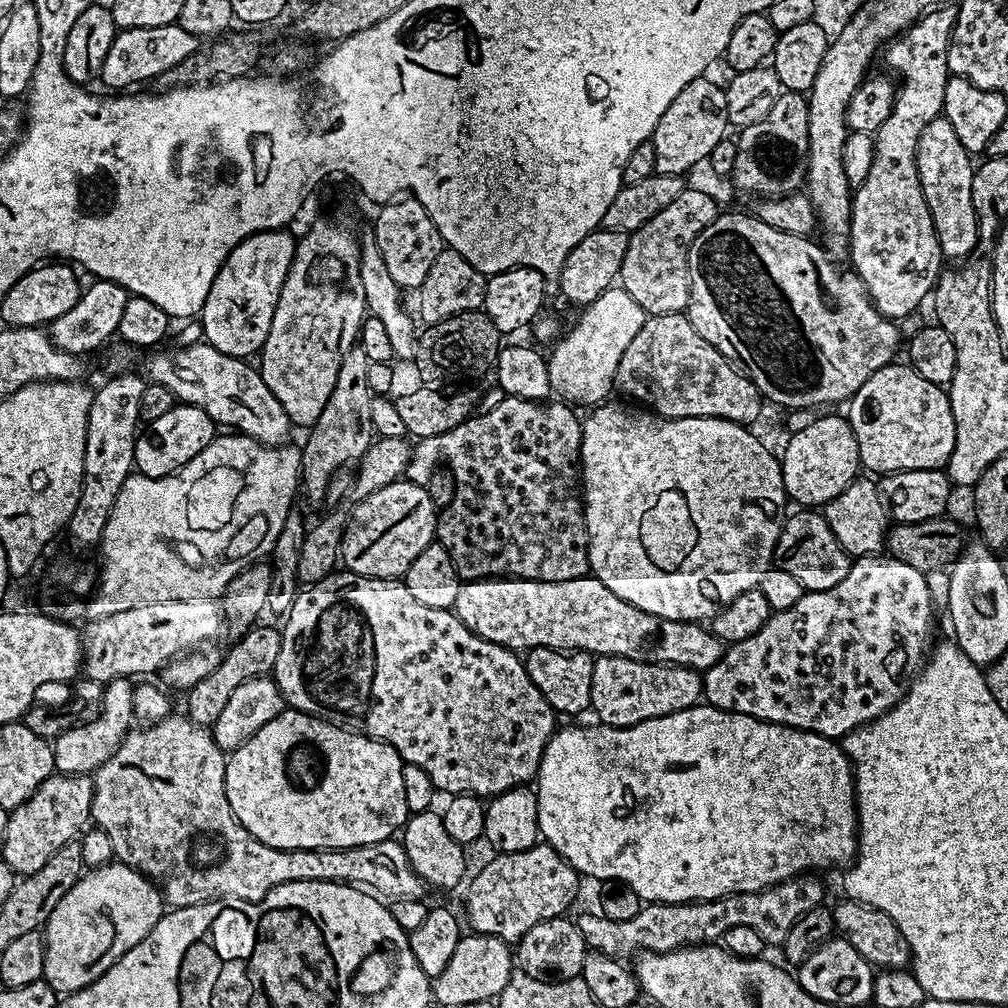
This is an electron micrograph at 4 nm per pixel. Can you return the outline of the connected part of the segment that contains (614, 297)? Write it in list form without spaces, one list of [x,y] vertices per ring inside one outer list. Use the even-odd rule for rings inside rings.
[[[619,286],[606,289],[593,304],[587,305],[576,320],[576,325],[561,335],[547,353],[548,373],[553,393],[569,405],[595,406],[613,395],[618,362],[634,334],[642,330],[646,314],[630,294]]]

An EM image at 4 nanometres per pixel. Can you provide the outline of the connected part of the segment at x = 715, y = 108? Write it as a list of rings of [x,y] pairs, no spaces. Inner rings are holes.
[[[701,78],[690,82],[682,90],[682,94],[678,94],[678,98],[674,98],[674,102],[670,102],[670,106],[666,106],[666,114],[662,114],[662,118],[658,118],[658,126],[654,126],[651,138],[658,174],[674,174],[675,176],[688,174],[695,164],[703,165],[714,150],[714,146],[718,146],[718,142],[725,139],[727,132],[724,131],[729,131],[730,128],[726,114],[726,94],[721,85],[718,86],[714,81],[708,79]]]

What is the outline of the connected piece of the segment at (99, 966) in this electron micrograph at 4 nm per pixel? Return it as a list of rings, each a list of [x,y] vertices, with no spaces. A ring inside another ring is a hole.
[[[119,862],[85,871],[42,927],[46,960],[43,980],[56,993],[89,988],[126,950],[138,946],[164,916],[164,895],[148,877]]]

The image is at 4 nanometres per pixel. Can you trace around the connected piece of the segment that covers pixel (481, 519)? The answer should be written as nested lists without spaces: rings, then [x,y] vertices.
[[[505,397],[496,408],[473,414],[454,431],[435,437],[434,452],[443,457],[456,483],[453,501],[436,517],[435,539],[450,554],[461,581],[511,578],[566,582],[589,575],[580,474],[582,420],[567,403],[552,403]]]

